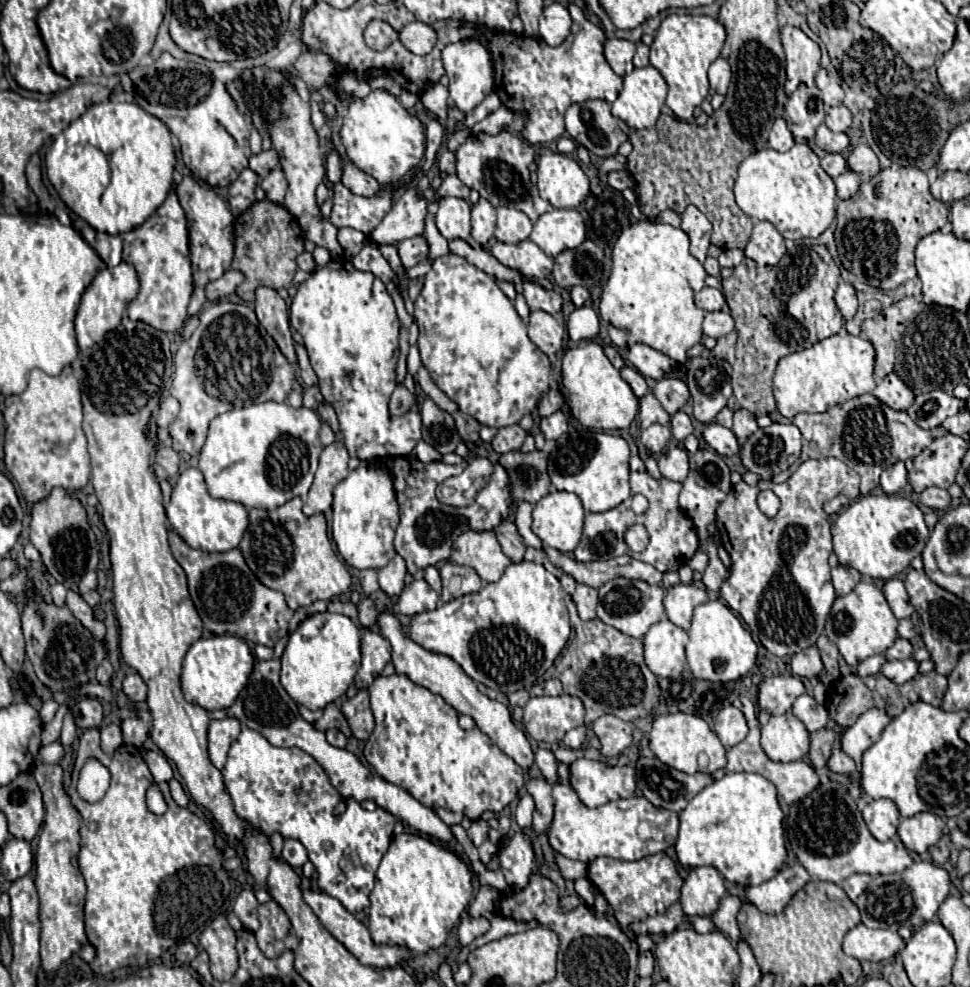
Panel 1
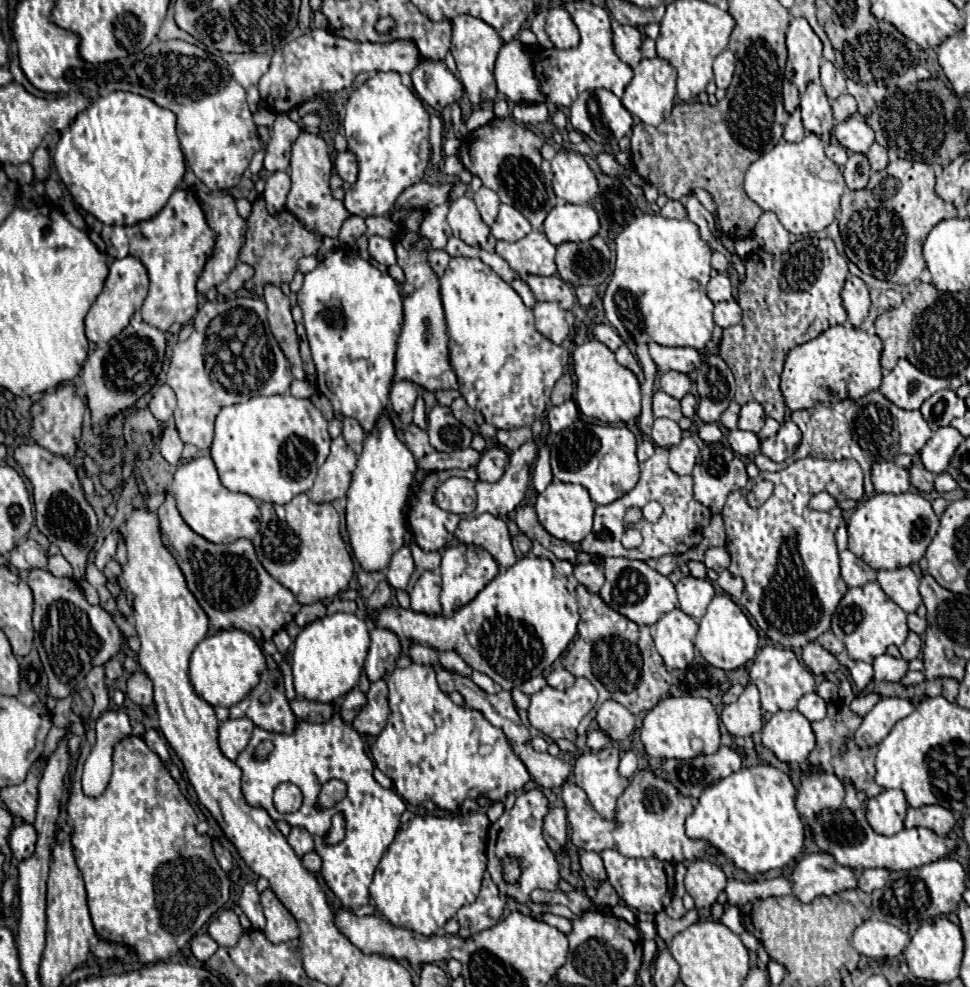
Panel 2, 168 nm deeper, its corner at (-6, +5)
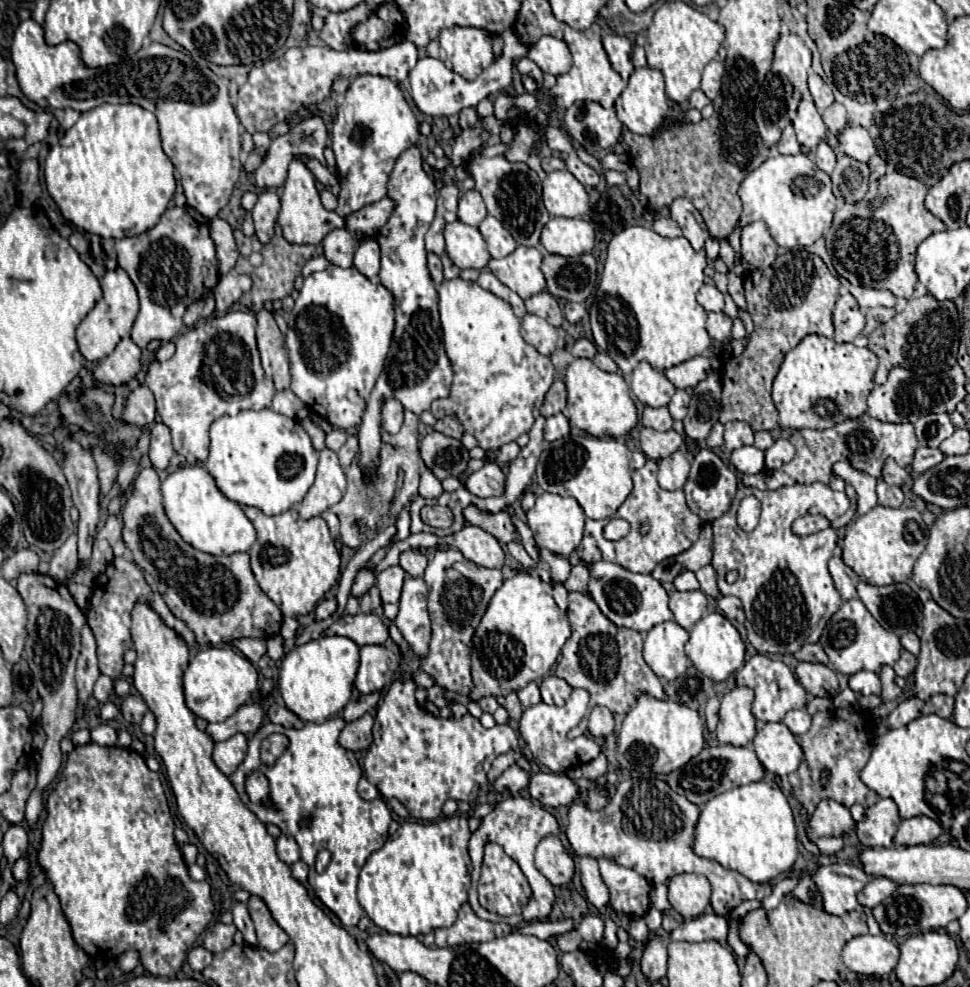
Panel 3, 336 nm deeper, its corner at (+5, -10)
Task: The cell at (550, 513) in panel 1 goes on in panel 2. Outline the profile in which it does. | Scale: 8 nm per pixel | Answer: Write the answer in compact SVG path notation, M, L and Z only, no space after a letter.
M552 480L550 486L538 494L538 500L534 504L536 514L540 524L556 538L570 542L570 544L580 544L588 532L592 530L592 516L594 516L594 508L596 504L592 504L588 490L584 486L578 484L566 484L560 480Z

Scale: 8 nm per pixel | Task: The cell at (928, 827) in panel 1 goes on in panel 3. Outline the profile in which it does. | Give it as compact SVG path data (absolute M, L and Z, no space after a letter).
M911 817L911 819L903 819L897 835L895 835L895 843L897 845L917 845L917 843L935 843L937 837L941 835L941 825L929 817Z

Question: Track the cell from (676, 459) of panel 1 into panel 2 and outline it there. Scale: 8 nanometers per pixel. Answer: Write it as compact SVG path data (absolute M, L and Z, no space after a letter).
M690 436L670 448L670 468L680 476L690 475L698 458L698 446Z

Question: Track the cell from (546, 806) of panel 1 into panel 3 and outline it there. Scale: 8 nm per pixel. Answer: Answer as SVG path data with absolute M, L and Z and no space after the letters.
M547 835L545 839L541 839L535 851L535 865L553 885L569 883L575 871L573 859L565 851L557 835Z

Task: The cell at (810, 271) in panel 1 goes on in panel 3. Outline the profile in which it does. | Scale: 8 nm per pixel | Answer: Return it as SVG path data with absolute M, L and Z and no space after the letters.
M795 249L779 255L771 267L771 273L765 275L765 281L757 281L753 273L745 277L745 299L747 299L747 311L755 323L753 333L749 335L749 341L741 355L735 355L727 361L727 365L721 369L721 383L723 383L723 409L721 409L721 423L727 421L747 421L753 431L771 431L777 427L777 409L771 399L771 383L779 371L779 365L787 351L797 347L803 337L817 333L823 337L833 337L833 321L831 311L835 307L837 295L839 295L839 279L833 277L827 269L827 265L817 257L807 253L805 249Z

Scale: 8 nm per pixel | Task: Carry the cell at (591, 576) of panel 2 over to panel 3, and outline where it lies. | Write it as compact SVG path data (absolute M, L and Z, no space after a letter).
M575 565L571 569L571 575L569 579L563 583L565 589L571 593L571 591L579 591L579 593L587 593L587 583L589 583L589 571L585 565Z

